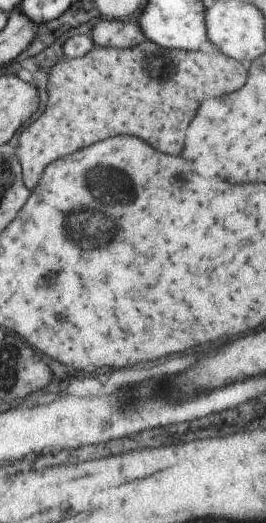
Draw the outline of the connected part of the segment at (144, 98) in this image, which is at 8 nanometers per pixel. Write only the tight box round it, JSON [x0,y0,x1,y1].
[17,40,247,191]

